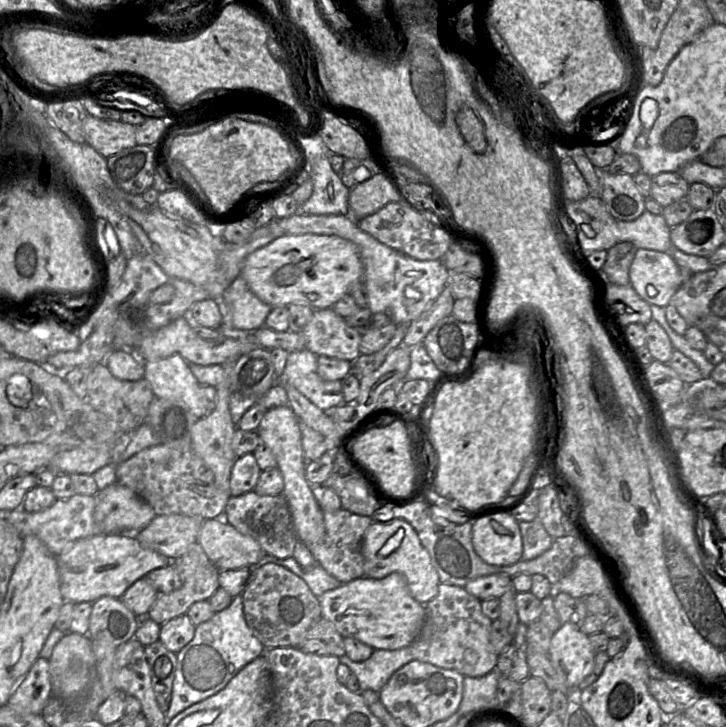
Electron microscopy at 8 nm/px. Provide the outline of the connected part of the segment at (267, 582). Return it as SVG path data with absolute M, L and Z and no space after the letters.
M274 563L253 568L251 582L241 594L246 623L265 649L298 647L305 632L322 617L318 597L305 581Z

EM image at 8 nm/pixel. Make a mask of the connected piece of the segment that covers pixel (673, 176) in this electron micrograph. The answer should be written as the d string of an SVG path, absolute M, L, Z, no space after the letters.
M662 172L652 177L651 197L666 207L688 194L690 184L678 172Z

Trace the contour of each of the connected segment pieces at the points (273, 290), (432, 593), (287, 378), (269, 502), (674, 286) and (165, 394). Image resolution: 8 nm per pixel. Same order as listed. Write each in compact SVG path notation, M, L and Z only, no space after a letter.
M289 234L277 237L267 245L249 254L243 262L242 276L250 290L272 307L291 303L304 304L314 309L333 307L345 294L350 293L351 284L361 280L364 267L358 247L350 240L336 235Z
M396 518L387 522L372 521L364 533L362 556L364 577L382 579L393 572L401 573L411 596L423 605L438 594L440 580L430 555L414 528L405 520Z
M304 349L290 352L283 373L274 385L292 385L321 410L340 405L342 381L323 380L317 372L318 355Z
M252 490L239 496L231 496L226 503L223 516L224 520L240 533L254 538L265 554L277 558L292 556L298 537L283 494L258 495Z
M637 249L629 269L630 284L637 294L650 305L665 307L683 282L694 273L682 270L669 252Z
M173 354L143 363L144 378L151 385L155 397L184 402L198 419L209 413L202 386L190 370L189 363L181 355Z

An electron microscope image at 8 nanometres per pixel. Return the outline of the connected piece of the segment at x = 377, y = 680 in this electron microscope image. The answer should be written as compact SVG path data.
M410 646L397 650L375 649L363 662L354 662L346 655L339 657L339 662L358 678L360 693L365 690L379 692L395 671L413 660Z

